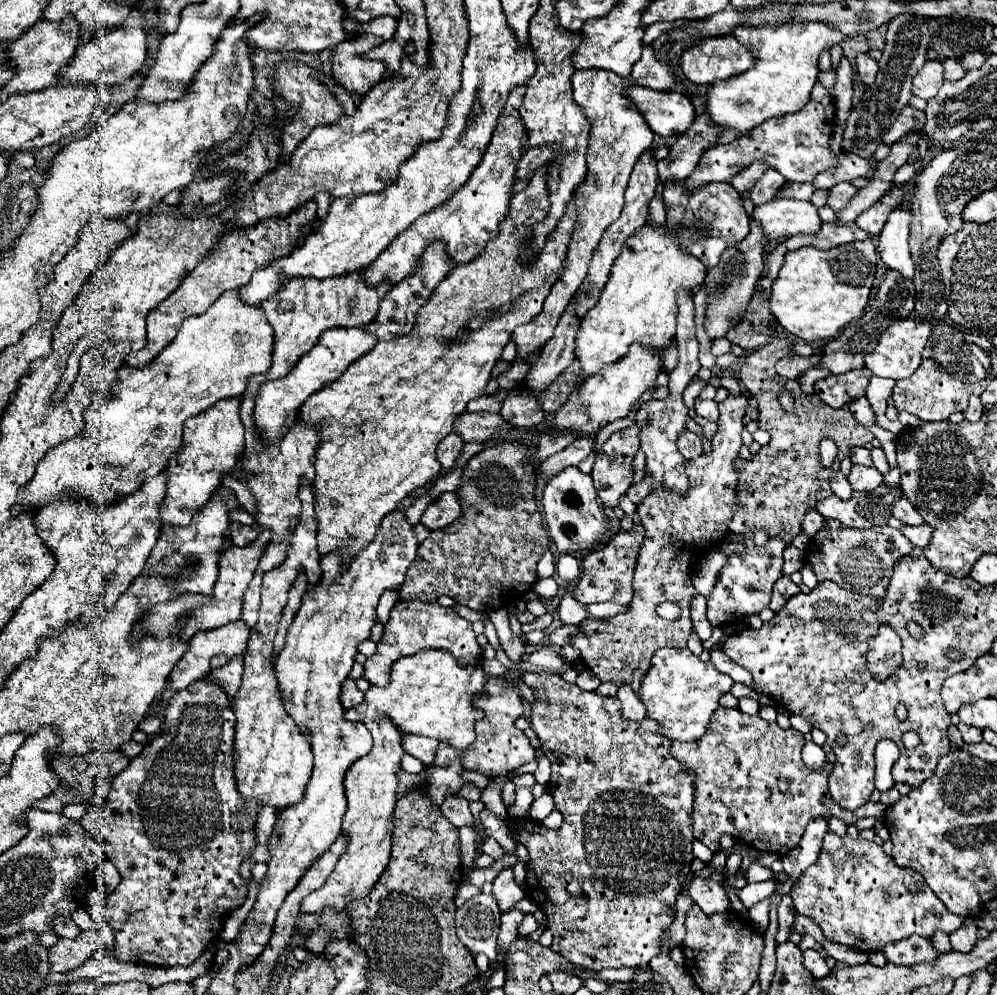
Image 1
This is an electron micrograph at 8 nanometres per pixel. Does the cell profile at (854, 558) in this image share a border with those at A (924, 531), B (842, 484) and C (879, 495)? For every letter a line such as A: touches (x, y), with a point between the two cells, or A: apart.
A: touches (906, 537)
B: apart
C: touches (851, 527)

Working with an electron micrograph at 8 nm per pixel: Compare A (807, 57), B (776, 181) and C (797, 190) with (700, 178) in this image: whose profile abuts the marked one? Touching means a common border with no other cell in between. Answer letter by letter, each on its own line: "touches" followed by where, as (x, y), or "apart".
A: touches (780, 116)
B: touches (778, 173)
C: touches (798, 182)

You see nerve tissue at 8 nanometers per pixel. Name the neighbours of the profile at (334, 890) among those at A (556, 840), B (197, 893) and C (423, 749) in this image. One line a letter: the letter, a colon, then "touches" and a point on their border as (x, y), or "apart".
A: apart
B: apart
C: touches (400, 745)

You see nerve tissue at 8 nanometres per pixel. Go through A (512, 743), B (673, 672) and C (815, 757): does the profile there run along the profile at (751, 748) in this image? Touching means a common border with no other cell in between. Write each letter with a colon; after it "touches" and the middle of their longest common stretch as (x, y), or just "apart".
A: apart
B: touches (703, 733)
C: touches (805, 762)

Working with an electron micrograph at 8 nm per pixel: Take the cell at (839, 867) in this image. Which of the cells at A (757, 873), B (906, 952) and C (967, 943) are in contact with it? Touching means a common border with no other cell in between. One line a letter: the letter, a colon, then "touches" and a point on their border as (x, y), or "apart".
A: apart
B: touches (904, 938)
C: touches (959, 927)

